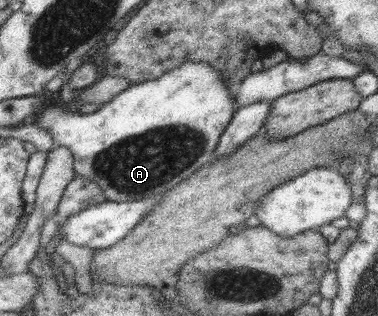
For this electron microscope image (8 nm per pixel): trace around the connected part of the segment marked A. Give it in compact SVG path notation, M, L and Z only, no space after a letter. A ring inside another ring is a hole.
M184 61L179 67L156 77L153 81L143 81L143 83L130 85L127 89L120 91L115 97L112 97L108 102L102 104L100 109L94 111L94 113L81 115L78 112L66 112L64 107L46 107L36 114L36 118L32 124L48 132L51 135L55 147L68 149L68 153L73 157L73 172L76 176L86 177L100 186L100 190L102 190L102 194L104 194L104 199L108 201L125 202L154 198L172 189L178 185L178 183L187 179L192 173L201 169L205 164L209 164L213 161L214 147L216 147L216 143L218 143L220 133L224 131L224 127L228 125L228 121L230 121L236 111L231 89L232 87L230 85L228 85L227 88L225 80L219 75L219 71L215 71L210 65Z

